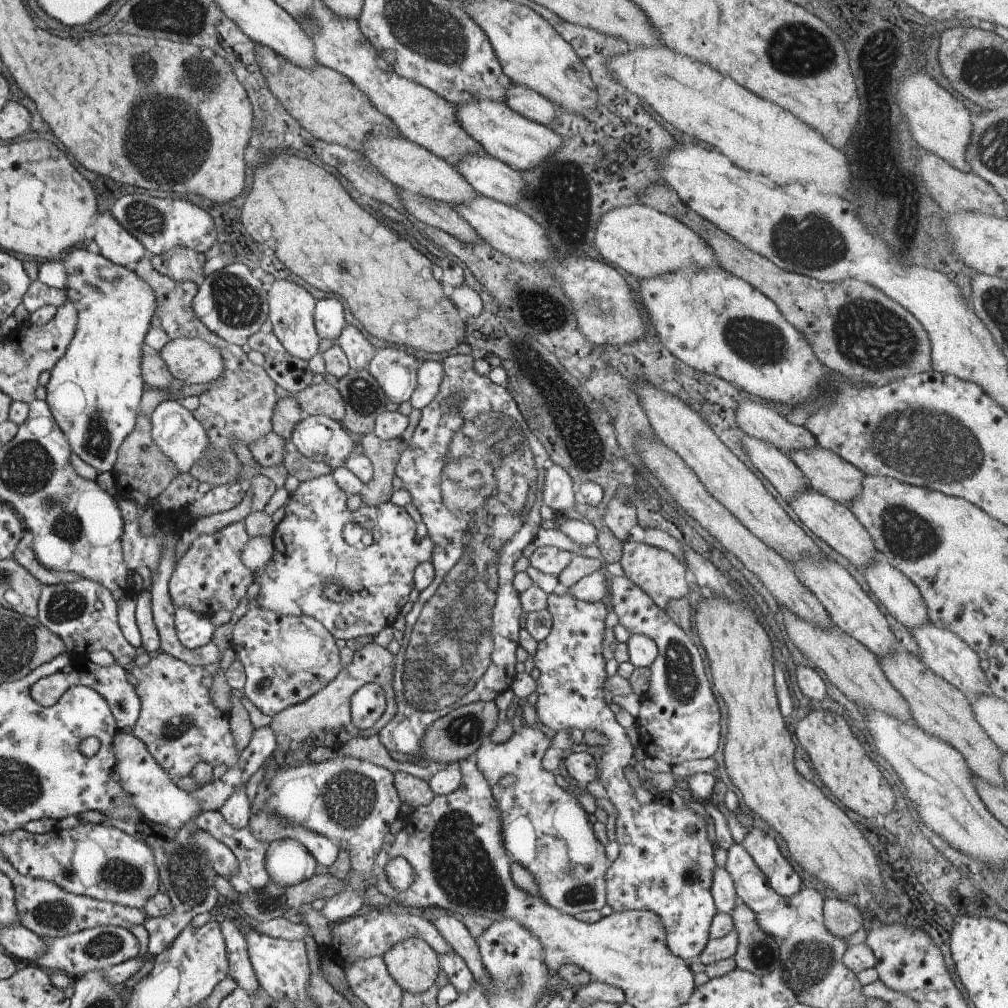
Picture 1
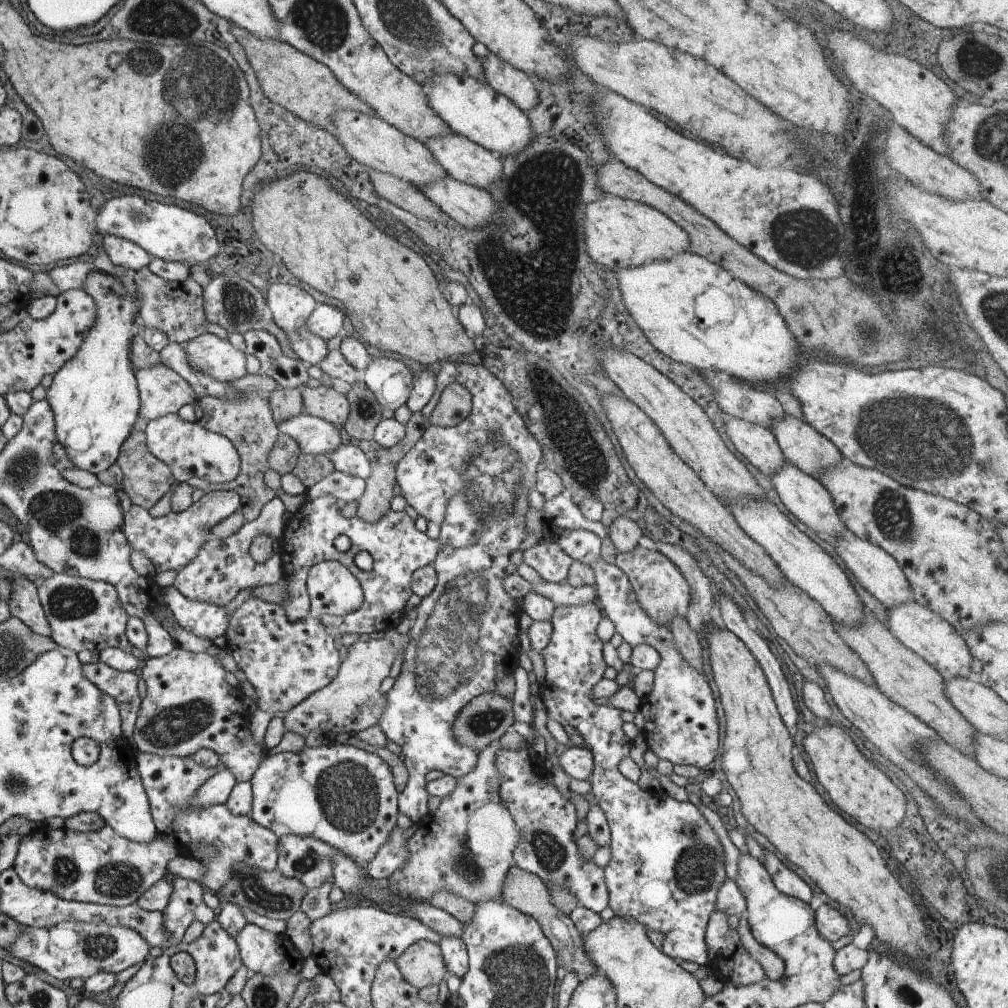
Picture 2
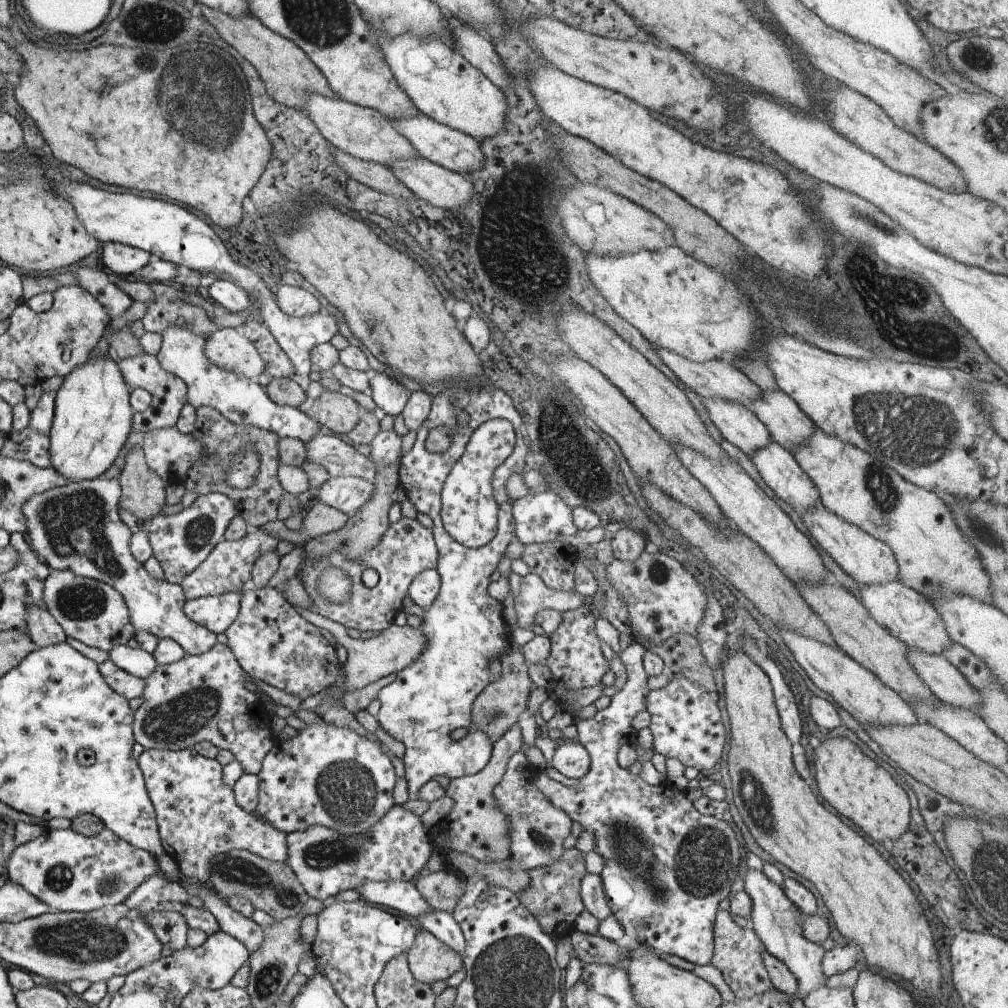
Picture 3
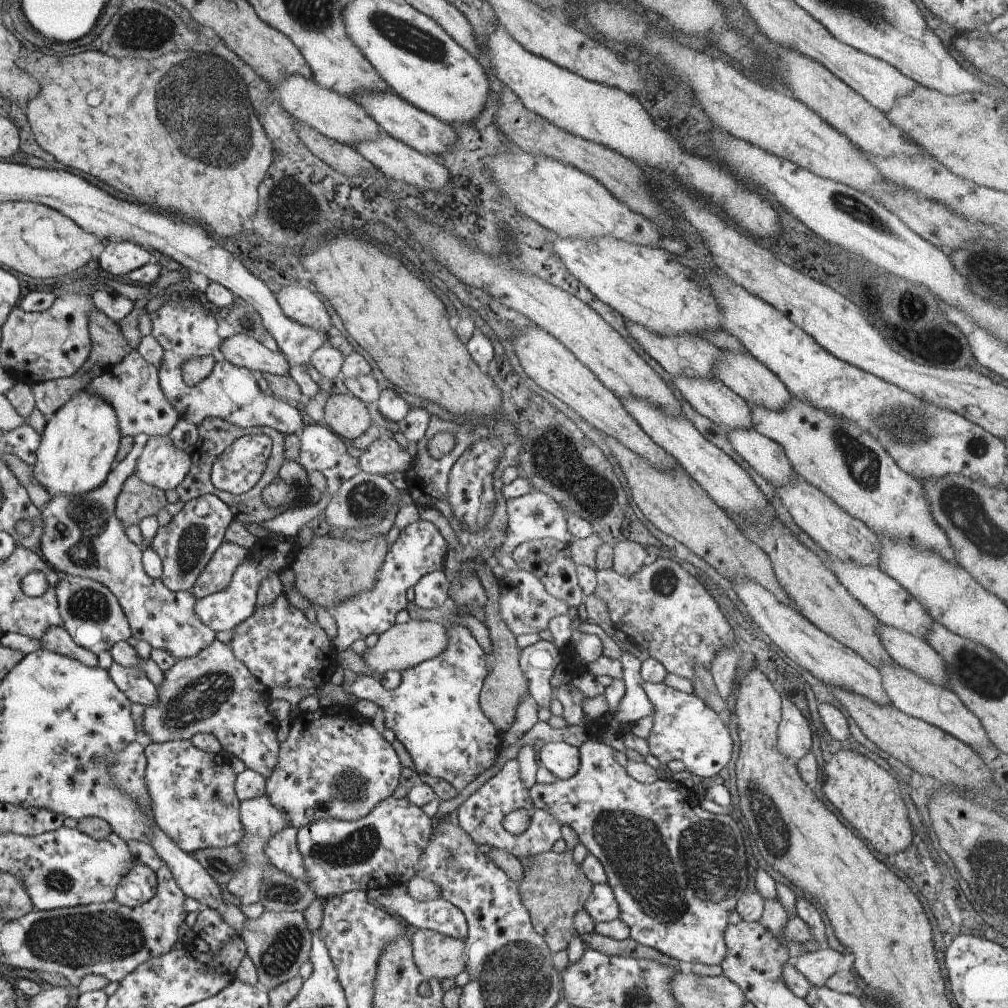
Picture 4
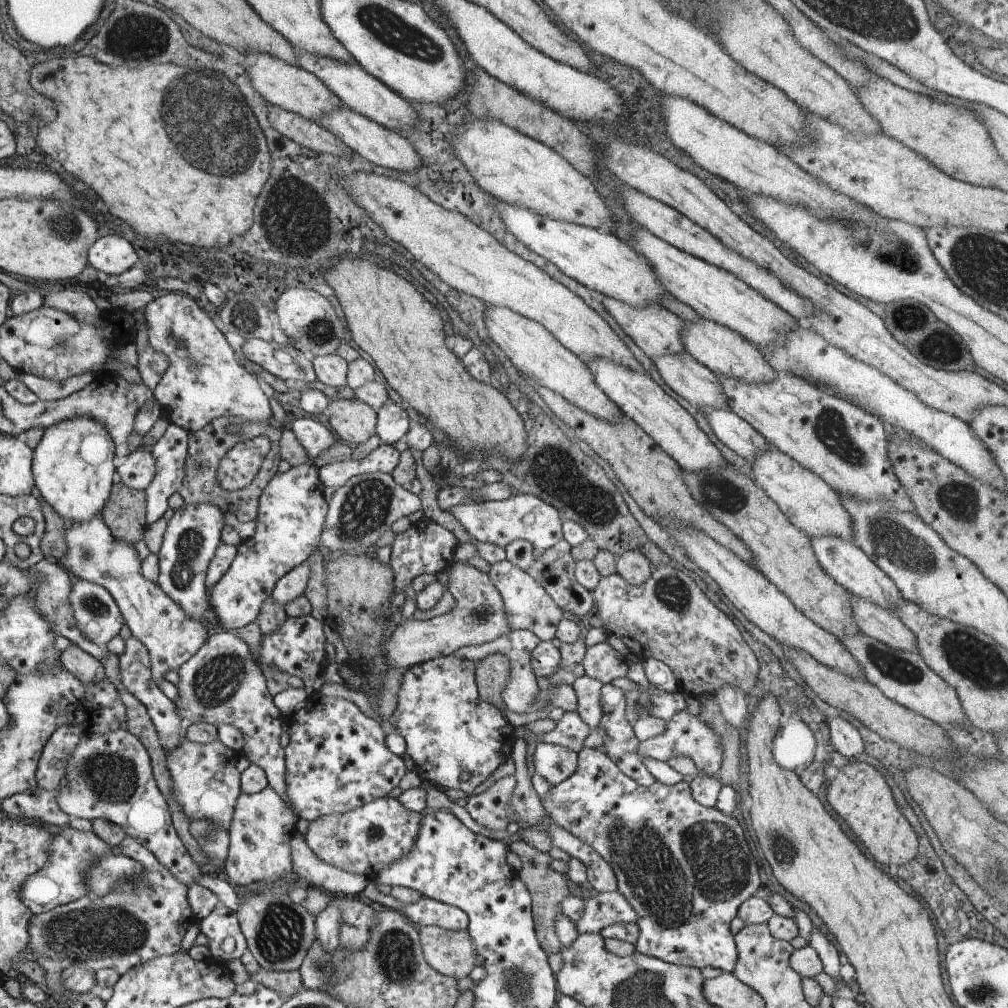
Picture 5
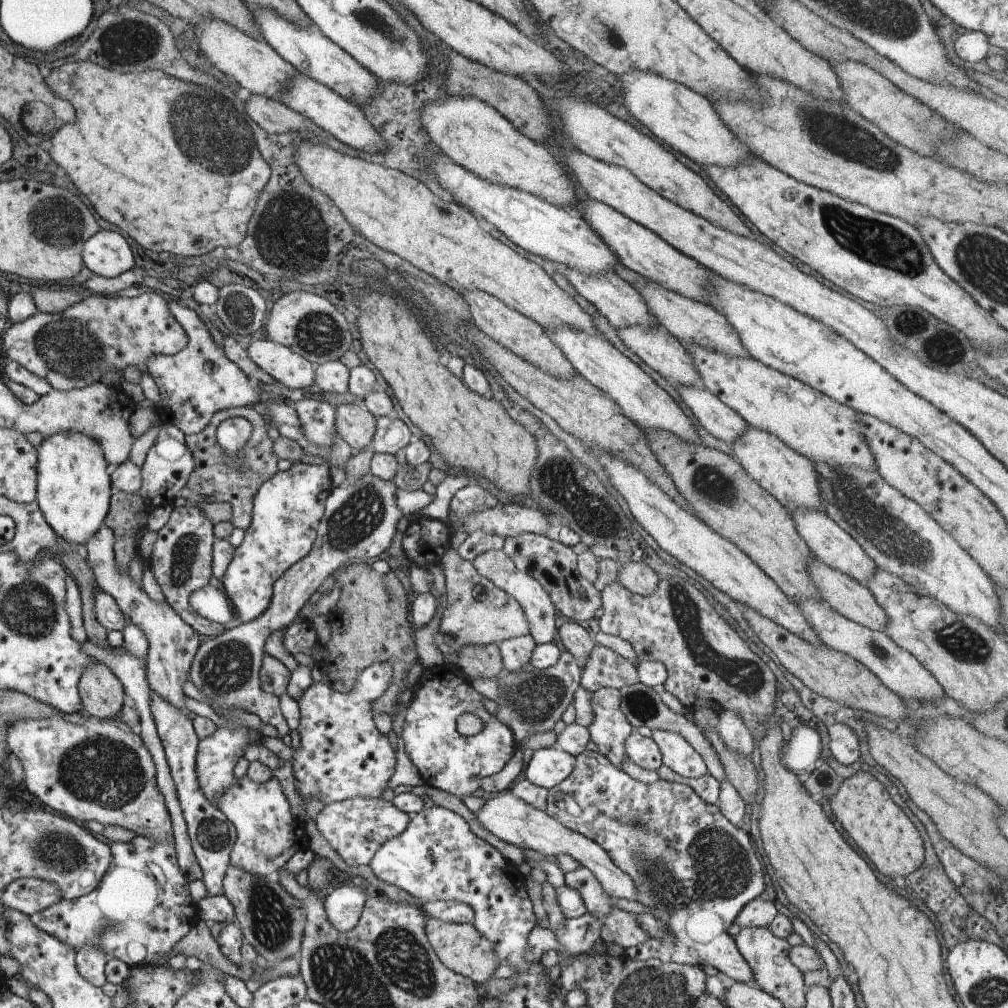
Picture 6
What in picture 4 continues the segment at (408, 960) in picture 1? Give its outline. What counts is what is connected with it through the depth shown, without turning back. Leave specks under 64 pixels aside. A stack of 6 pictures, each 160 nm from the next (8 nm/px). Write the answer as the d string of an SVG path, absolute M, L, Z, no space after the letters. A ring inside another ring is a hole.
M417 929L413 930L412 945L416 965L427 979L454 978L465 970L465 941L430 929Z

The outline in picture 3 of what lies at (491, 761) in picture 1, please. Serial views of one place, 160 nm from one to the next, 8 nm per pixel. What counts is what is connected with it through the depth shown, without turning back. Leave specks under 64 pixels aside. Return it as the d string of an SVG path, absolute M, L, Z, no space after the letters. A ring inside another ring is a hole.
M524 752L514 753L508 761L502 780L494 786L493 792L496 806L500 806L500 812L509 819L511 858L526 872L560 860L560 856L565 851L562 844L565 837L571 834L570 827L573 821L536 788L534 782L537 774L538 770L527 763ZM585 873L581 882L581 898L585 909L599 921L612 915L601 875Z

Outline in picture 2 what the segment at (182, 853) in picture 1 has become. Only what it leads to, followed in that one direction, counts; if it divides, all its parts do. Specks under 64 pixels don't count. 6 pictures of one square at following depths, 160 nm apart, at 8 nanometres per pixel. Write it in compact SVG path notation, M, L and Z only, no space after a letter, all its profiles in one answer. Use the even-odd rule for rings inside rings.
M174 875L173 894L162 912L165 928L169 932L167 942L170 943L164 948L182 942L183 933L194 921L207 925L215 919L214 911L202 900L204 893L204 888L198 881Z

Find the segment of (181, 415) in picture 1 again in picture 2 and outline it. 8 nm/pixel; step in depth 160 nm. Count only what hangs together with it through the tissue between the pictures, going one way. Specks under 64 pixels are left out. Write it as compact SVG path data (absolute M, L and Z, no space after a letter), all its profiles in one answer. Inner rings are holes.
M178 413L162 415L151 420L146 426L149 451L161 461L165 461L176 477L176 483L198 477L207 483L233 481L242 468L242 460L232 441L224 435L213 433L197 421L182 420Z

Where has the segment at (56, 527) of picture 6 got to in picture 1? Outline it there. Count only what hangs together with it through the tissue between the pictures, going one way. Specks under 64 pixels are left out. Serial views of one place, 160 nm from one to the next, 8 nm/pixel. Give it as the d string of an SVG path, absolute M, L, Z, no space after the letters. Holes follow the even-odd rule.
M74 247L64 252L60 262L67 274L67 287L64 290L67 300L77 308L78 328L65 356L51 370L45 386L45 400L62 432L68 437L72 452L99 473L112 471L114 464L117 464L116 450L121 448L121 444L137 426L136 418L139 418L140 398L144 390L142 342L157 312L157 297L153 288L132 267L114 264L100 253Z

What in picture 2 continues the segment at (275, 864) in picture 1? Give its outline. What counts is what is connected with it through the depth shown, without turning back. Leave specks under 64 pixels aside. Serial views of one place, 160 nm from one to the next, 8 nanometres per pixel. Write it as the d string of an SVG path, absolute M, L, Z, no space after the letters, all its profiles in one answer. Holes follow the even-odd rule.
M281 836L276 870L286 878L298 879L308 890L333 882L333 856L342 853L314 837Z

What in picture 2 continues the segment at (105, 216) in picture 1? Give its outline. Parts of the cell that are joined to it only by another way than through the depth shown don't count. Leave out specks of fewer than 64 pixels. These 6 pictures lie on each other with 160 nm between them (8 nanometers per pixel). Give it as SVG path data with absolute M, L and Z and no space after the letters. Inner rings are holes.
M114 235L100 237L106 253L116 266L122 266L128 271L137 271L151 263L151 254L135 242Z

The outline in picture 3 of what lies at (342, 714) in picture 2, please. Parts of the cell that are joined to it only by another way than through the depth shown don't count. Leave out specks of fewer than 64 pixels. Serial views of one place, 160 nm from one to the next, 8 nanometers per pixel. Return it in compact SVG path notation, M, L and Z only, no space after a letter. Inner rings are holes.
M298 608L298 612L302 612L302 616L306 616L306 620L310 620L310 624L317 625L322 629L327 629L332 633L338 644L342 645L348 652L348 658L345 663L346 672L344 672L344 680L340 686L333 686L332 690L328 690L326 697L316 706L314 710L319 718L326 710L330 710L334 704L343 700L344 690L356 690L364 688L374 682L380 680L389 674L398 673L404 668L410 667L416 660L420 659L426 650L429 641L426 639L426 634L421 628L412 628L408 624L406 626L389 627L385 631L381 631L378 636L366 640L353 640L348 636L344 627L324 616L320 616L313 610L303 610Z

